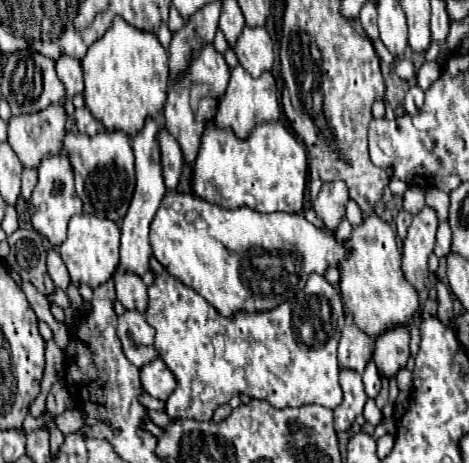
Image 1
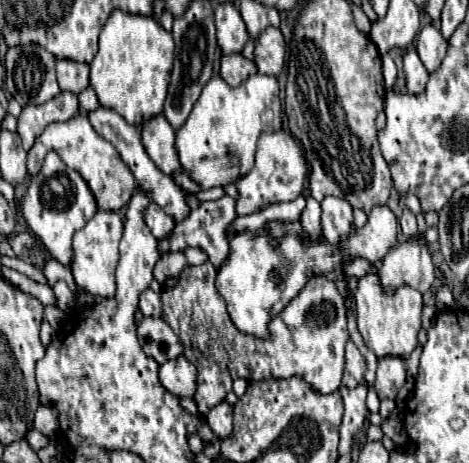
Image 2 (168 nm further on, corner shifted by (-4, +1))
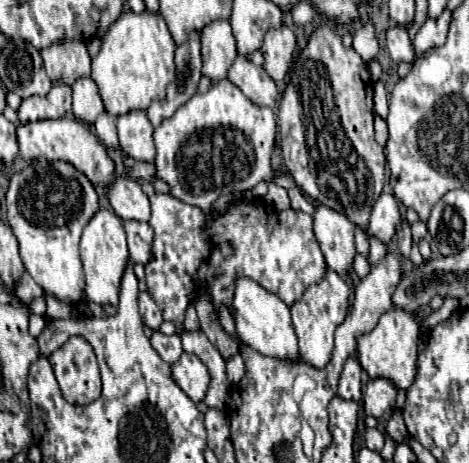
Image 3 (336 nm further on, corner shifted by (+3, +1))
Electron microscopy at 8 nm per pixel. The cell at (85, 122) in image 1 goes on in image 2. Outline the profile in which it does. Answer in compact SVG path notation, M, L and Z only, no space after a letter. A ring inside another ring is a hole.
M99 106L99 108L93 110L93 112L89 112L87 118L89 118L91 126L95 128L95 132L97 132L101 138L107 138L107 140L119 150L123 162L131 168L131 172L133 172L133 176L135 176L139 188L147 190L147 192L151 194L151 198L153 198L155 204L159 204L159 206L161 206L167 214L171 214L177 222L181 222L183 218L189 216L189 206L187 206L187 202L185 202L183 190L173 182L171 176L165 176L165 174L151 162L151 158L147 156L147 152L143 150L143 142L141 142L141 138L139 138L139 128L137 128L137 126L129 126L119 114L115 114L115 112L109 110L109 108L103 108L103 106Z

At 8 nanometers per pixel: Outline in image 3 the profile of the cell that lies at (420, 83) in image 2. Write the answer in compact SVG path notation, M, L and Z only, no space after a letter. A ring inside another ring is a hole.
M392 26L386 30L386 46L390 50L390 56L394 62L414 62L414 48L408 38L408 32L404 26Z

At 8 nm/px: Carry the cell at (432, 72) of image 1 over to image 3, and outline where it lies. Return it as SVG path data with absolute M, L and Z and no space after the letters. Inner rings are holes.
M444 10L440 18L432 20L428 18L424 22L424 26L418 30L416 38L414 38L414 50L416 50L416 56L422 56L428 48L432 46L442 46L446 42L446 34L448 34L448 26L450 26L450 20L452 20L452 10Z

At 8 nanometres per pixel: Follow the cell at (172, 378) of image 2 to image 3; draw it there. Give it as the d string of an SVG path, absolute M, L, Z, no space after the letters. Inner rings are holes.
M184 352L182 358L172 364L172 376L190 400L204 400L206 390L210 386L210 372L198 356Z

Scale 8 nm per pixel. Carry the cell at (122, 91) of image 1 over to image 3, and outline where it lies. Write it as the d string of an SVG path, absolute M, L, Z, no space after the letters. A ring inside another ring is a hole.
M144 10L142 14L120 14L104 34L98 56L92 58L92 80L100 90L106 112L120 116L130 110L146 110L154 98L162 100L168 84L176 78L174 50L174 38L160 12Z

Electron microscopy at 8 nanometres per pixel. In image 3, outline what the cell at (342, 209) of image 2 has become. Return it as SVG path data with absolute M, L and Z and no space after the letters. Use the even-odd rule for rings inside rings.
M318 206L314 212L314 234L330 270L346 276L356 256L354 228L348 218L328 206Z

